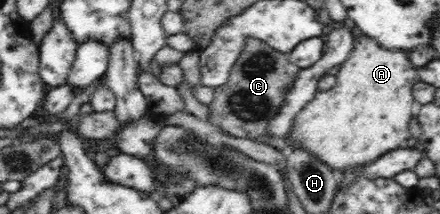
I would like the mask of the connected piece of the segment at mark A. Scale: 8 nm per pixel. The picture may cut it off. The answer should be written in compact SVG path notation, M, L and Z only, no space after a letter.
M358 32L353 51L333 74L336 84L314 95L295 116L287 137L292 139L293 148L302 147L316 155L337 174L349 173L355 167L371 165L410 138L408 127L415 103L411 88L420 79L407 51L381 47Z

